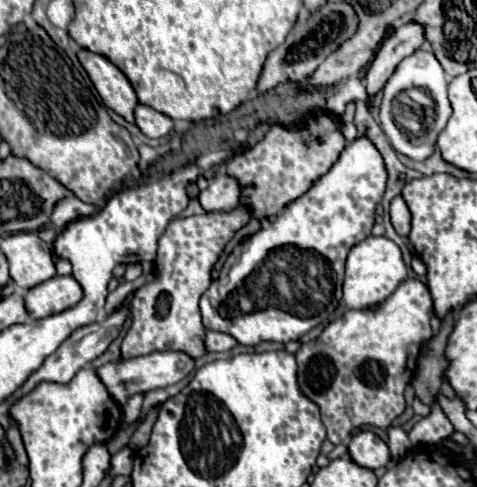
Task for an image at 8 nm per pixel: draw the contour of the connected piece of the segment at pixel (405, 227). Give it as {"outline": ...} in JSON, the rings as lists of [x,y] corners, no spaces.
{"outline":[[[401,196],[391,200],[391,224],[399,236],[407,236],[411,230],[411,212]]]}

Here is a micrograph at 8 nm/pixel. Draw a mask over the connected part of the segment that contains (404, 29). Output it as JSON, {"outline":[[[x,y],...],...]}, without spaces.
{"outline":[[[407,18],[403,24],[399,24],[381,44],[375,60],[369,64],[367,70],[367,92],[373,96],[377,90],[383,88],[383,84],[389,80],[389,76],[395,72],[399,62],[421,48],[425,42],[425,28],[417,24],[417,20]]]}

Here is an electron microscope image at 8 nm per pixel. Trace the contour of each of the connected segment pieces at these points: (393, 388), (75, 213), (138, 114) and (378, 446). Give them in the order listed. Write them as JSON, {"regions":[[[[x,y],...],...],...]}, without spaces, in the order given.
{"regions":[[[[407,278],[379,306],[363,310],[345,310],[343,316],[331,320],[313,342],[299,346],[297,380],[301,394],[319,406],[321,422],[327,430],[327,438],[333,444],[343,444],[345,440],[349,440],[351,432],[363,424],[385,430],[397,416],[405,412],[403,390],[415,372],[415,362],[421,344],[433,336],[429,324],[431,310],[433,300],[427,286],[415,278]]],[[[67,196],[67,198],[63,198],[63,200],[59,200],[55,204],[53,214],[51,214],[51,222],[53,222],[53,228],[59,232],[69,222],[73,222],[77,218],[91,216],[93,212],[95,212],[95,206],[93,204],[85,204],[79,198],[75,198],[75,196]]],[[[137,104],[135,108],[135,126],[147,136],[147,138],[161,138],[169,134],[173,128],[173,120],[145,104]]],[[[361,430],[349,442],[349,456],[363,468],[381,468],[391,460],[389,446],[373,432]]]]}

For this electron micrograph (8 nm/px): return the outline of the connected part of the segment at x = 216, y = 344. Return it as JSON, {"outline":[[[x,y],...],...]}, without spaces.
{"outline":[[[213,330],[205,332],[205,350],[207,352],[227,352],[233,346],[237,346],[237,342],[229,334],[213,332]]]}

